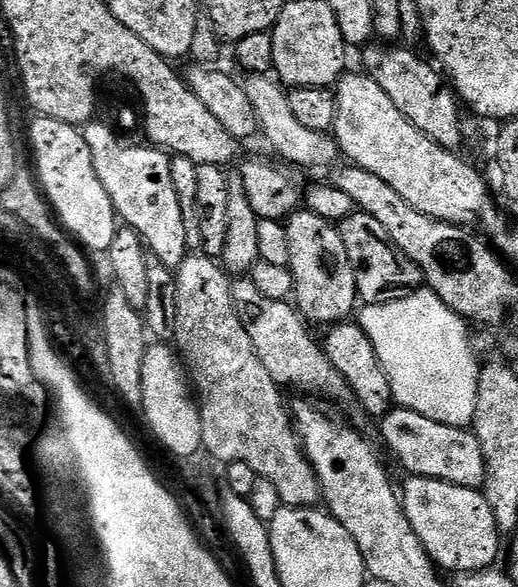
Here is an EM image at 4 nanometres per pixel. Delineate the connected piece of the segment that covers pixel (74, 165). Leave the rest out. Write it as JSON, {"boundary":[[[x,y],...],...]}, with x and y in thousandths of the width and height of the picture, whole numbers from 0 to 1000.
{"boundary":[[[77,198],[68,204],[71,208],[62,215],[62,256],[69,261],[66,296],[77,324],[89,332],[98,356],[112,366],[122,390],[156,421],[205,429],[212,416],[220,416],[228,366],[212,334],[183,296],[176,259],[160,227],[149,216],[116,208],[110,201]]]}

